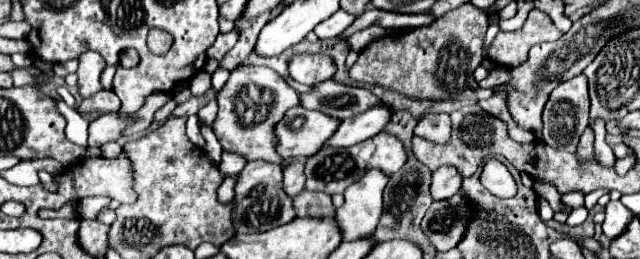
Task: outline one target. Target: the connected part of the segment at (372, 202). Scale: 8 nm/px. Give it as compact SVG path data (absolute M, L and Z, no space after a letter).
M366 171L366 175L344 191L344 205L336 211L336 223L342 231L342 241L356 241L372 237L382 215L382 191L388 177L380 171Z

